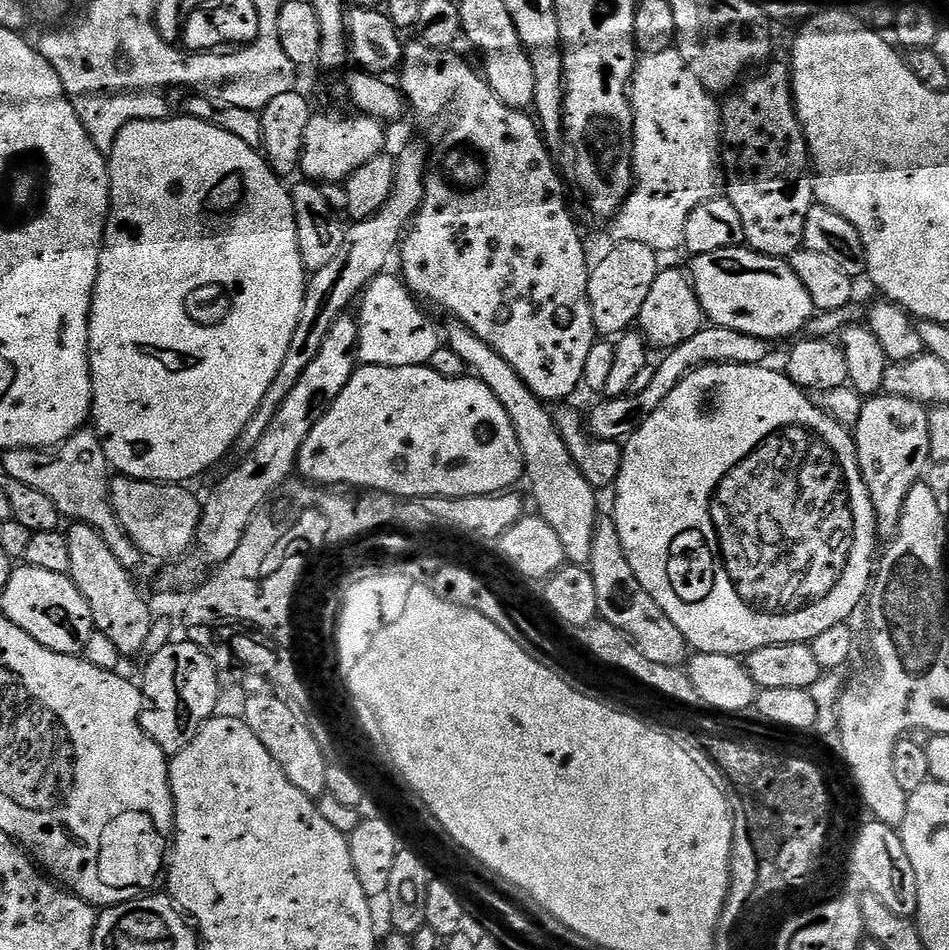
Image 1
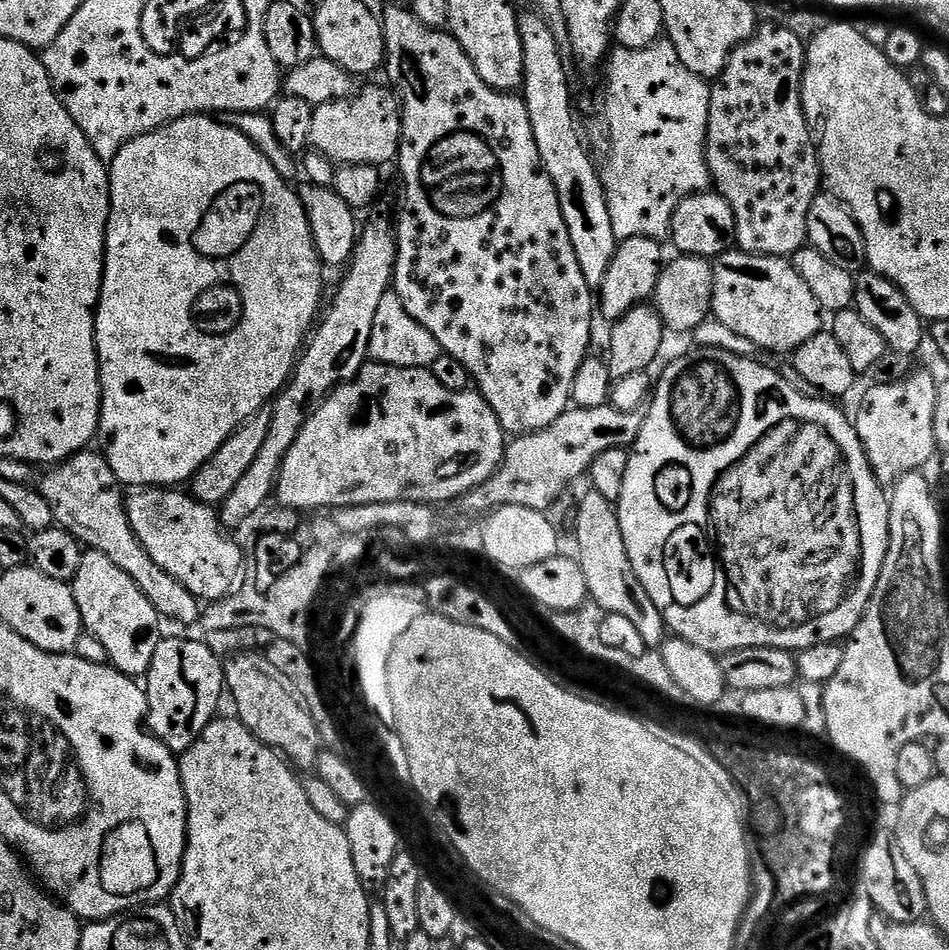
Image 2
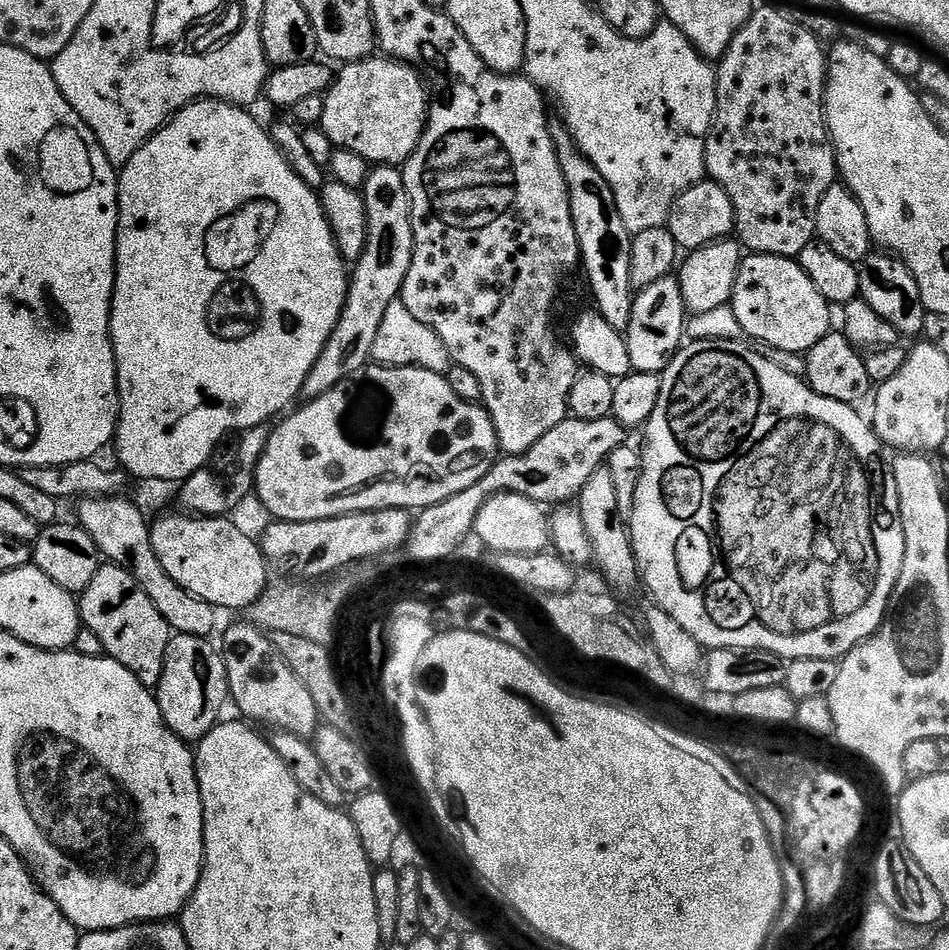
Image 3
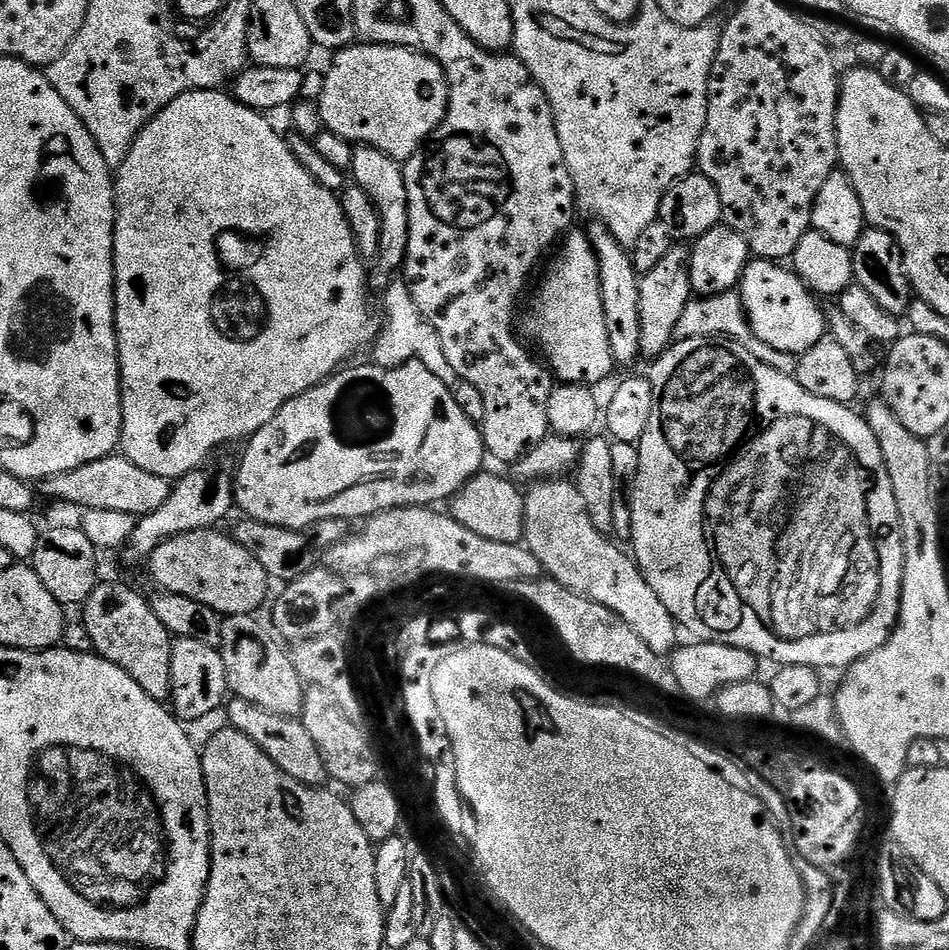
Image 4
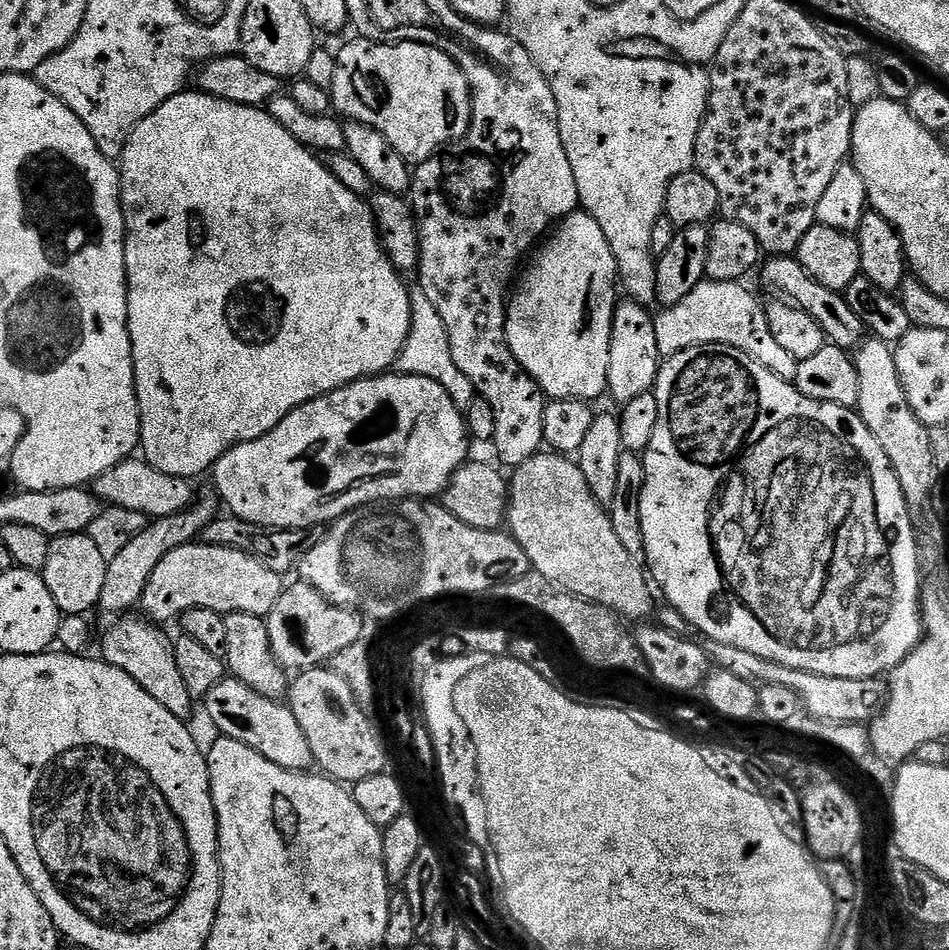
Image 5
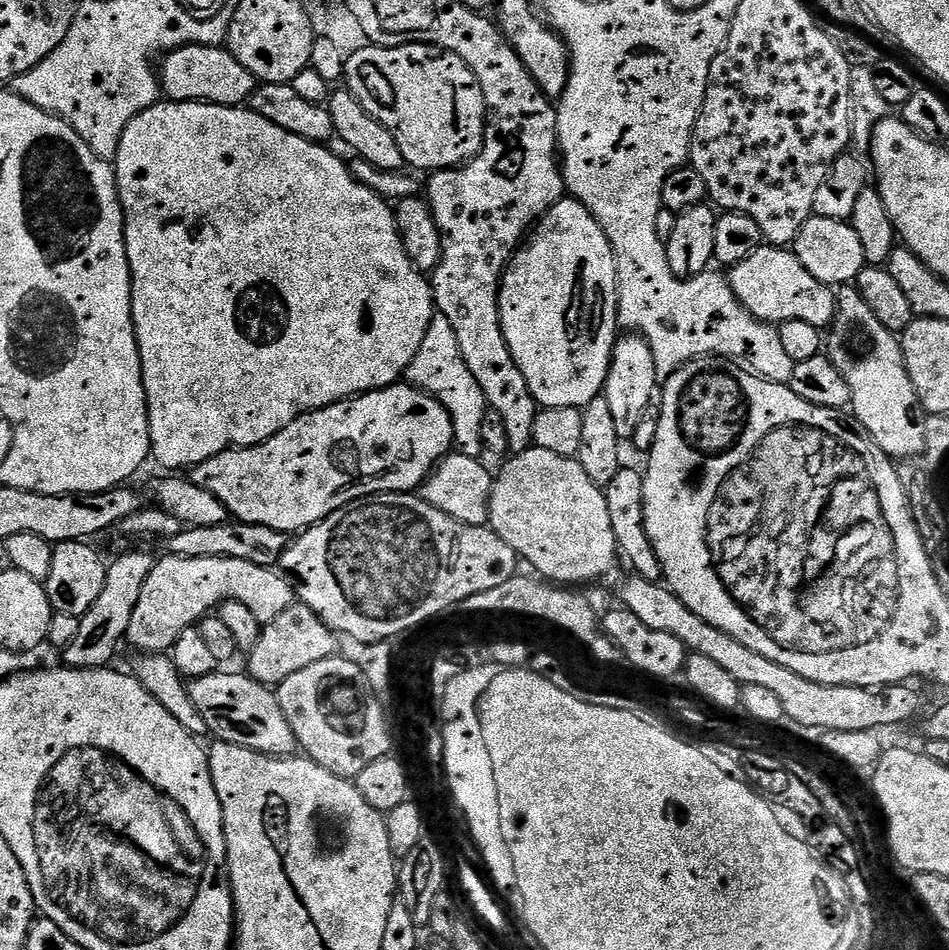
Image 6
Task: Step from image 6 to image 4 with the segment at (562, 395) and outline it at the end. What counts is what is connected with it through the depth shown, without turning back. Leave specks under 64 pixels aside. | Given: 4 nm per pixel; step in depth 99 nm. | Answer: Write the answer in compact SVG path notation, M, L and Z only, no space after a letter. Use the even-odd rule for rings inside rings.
M583 231L569 233L563 244L536 292L528 316L525 320L523 317L522 328L542 348L547 365L559 381L597 386L616 368L606 329L597 256Z

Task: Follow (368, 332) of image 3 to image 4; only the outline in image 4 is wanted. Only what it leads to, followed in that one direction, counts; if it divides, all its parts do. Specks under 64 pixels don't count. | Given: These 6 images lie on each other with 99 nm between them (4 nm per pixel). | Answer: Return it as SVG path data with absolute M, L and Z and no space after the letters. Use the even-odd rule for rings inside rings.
M354 147L354 162L350 169L355 187L366 190L370 202L380 211L380 272L388 276L391 272L399 273L404 267L404 257L408 254L408 235L410 218L408 217L408 191L401 161L382 154L377 148Z

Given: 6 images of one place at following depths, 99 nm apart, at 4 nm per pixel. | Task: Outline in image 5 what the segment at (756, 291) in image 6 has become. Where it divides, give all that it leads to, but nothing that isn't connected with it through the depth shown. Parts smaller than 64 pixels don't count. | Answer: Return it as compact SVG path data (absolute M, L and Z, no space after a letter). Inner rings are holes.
M778 256L767 261L769 264L763 265L764 284L768 288L777 288L781 292L781 297L787 298L796 307L800 308L824 331L827 343L836 344L845 350L852 350L865 339L866 329L863 322L850 310L847 299L841 293L830 290L822 286L822 282L814 282L810 274L792 256Z

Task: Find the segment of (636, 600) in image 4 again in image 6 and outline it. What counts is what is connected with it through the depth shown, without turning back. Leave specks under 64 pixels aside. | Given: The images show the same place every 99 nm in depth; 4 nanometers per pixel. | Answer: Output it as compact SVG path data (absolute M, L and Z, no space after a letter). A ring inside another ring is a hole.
M533 446L527 448L524 452L515 453L507 463L508 462L509 464L501 470L500 476L498 472L498 475L495 477L492 486L492 497L490 498L488 524L492 531L498 534L498 538L502 538L502 542L507 542L523 563L525 560L526 563L533 564L533 566L537 568L535 571L539 573L545 581L557 586L580 586L576 584L588 584L591 580L600 580L603 576L610 575L616 568L616 560L618 564L618 549L616 547L616 539L614 538L614 526L610 526L608 497L605 489L592 481L590 474L586 474L586 470L582 470L579 459L563 456L562 454L553 454L550 450L542 450L541 448Z

